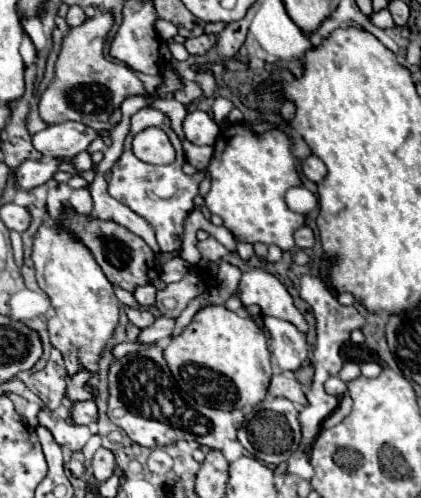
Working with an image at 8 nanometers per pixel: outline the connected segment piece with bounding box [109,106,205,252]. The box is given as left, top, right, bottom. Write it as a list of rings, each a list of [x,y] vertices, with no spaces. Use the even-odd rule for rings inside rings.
[[[147,106],[147,108],[141,108],[135,116],[131,116],[131,130],[125,138],[125,148],[123,148],[123,154],[121,158],[115,162],[115,166],[111,168],[111,178],[109,178],[109,194],[123,202],[125,206],[129,206],[135,214],[143,216],[155,230],[155,236],[157,236],[157,244],[161,248],[161,252],[177,252],[181,248],[181,242],[183,242],[183,224],[185,224],[185,218],[187,214],[193,210],[193,198],[197,196],[199,192],[199,184],[201,180],[205,178],[205,172],[197,170],[195,174],[185,174],[181,170],[185,162],[185,152],[183,152],[183,146],[179,142],[179,138],[175,136],[173,128],[171,128],[171,122],[167,120],[167,116],[163,116],[163,112]],[[149,126],[157,126],[157,128],[163,128],[165,134],[169,136],[175,152],[177,152],[177,158],[173,164],[167,164],[167,166],[155,166],[155,164],[147,164],[147,162],[141,162],[133,152],[131,152],[131,140],[135,134],[139,134],[141,130],[149,128]]]

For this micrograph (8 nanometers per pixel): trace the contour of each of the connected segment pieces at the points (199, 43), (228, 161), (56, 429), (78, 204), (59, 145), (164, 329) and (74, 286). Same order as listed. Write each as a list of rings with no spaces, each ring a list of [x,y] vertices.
[[[203,34],[191,40],[185,40],[185,48],[189,54],[205,54],[215,44],[215,34]]]
[[[231,124],[225,130],[221,130],[219,140],[215,142],[215,154],[209,162],[207,174],[211,180],[211,190],[205,196],[205,206],[209,208],[211,214],[217,214],[223,218],[223,226],[229,228],[233,232],[235,238],[247,240],[251,244],[255,242],[263,242],[263,244],[277,244],[283,250],[291,250],[295,248],[293,242],[293,232],[303,226],[305,216],[291,212],[285,204],[285,192],[293,186],[301,186],[299,174],[295,170],[295,158],[299,156],[301,160],[307,158],[311,152],[307,148],[307,144],[303,140],[293,140],[289,142],[289,138],[279,132],[279,134],[263,134],[257,136],[249,126],[245,124]]]
[[[41,410],[39,416],[39,426],[47,428],[55,442],[59,446],[67,446],[71,450],[81,450],[87,440],[91,438],[91,432],[87,426],[79,426],[79,424],[69,424],[65,418],[61,418],[57,412],[51,412],[51,410]]]
[[[73,190],[71,198],[69,198],[69,204],[71,204],[73,212],[79,212],[81,216],[91,216],[93,200],[91,200],[89,190]]]
[[[63,122],[33,134],[33,146],[43,156],[73,158],[75,154],[87,150],[95,138],[97,132],[83,122]]]
[[[157,318],[151,326],[143,328],[137,336],[137,342],[141,344],[155,344],[163,338],[169,338],[173,334],[173,328],[175,328],[175,320],[171,318]]]
[[[51,216],[45,218],[45,222],[35,234],[33,262],[37,270],[37,284],[49,296],[53,306],[53,312],[47,312],[49,338],[51,338],[51,344],[63,354],[67,372],[75,374],[81,366],[91,372],[97,372],[97,360],[119,322],[119,300],[115,298],[113,284],[107,280],[99,264],[95,264],[95,258],[91,256],[91,252],[87,252],[87,248],[83,248],[83,244],[79,244],[79,240],[71,236],[71,230],[61,220]]]

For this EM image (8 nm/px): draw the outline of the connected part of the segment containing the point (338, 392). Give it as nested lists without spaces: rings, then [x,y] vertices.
[[[331,376],[327,382],[325,382],[325,390],[337,398],[341,398],[345,392],[347,392],[347,384],[339,378],[339,376]]]

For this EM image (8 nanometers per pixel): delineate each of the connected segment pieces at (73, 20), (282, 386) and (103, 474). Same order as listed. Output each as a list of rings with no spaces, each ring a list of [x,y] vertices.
[[[71,6],[69,12],[67,12],[67,16],[65,16],[65,20],[67,20],[69,26],[79,26],[79,24],[83,24],[83,22],[85,22],[85,12],[83,12],[83,8],[81,8],[81,6]]]
[[[285,374],[273,376],[271,384],[269,384],[269,394],[271,396],[283,396],[295,404],[301,404],[301,406],[307,404],[305,394],[301,390],[301,384],[293,376],[285,376]]]
[[[99,448],[91,460],[91,468],[93,468],[93,476],[97,482],[105,482],[115,468],[115,456],[107,450],[107,448]]]

